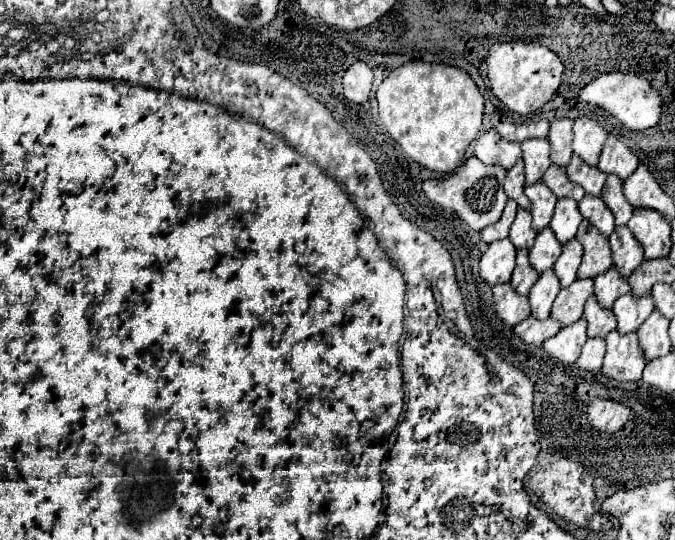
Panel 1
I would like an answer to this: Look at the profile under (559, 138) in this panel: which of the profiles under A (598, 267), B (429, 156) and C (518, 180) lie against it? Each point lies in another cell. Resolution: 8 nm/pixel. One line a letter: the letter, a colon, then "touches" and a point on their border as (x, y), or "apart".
A: apart
B: apart
C: apart

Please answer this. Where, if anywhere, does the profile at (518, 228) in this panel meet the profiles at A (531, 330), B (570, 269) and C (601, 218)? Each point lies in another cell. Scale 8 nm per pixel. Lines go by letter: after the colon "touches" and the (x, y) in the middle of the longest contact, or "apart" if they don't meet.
A: apart
B: apart
C: apart

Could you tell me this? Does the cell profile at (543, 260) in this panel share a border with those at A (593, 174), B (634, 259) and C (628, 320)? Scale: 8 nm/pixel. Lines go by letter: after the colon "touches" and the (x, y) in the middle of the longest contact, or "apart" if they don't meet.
A: apart
B: apart
C: apart

